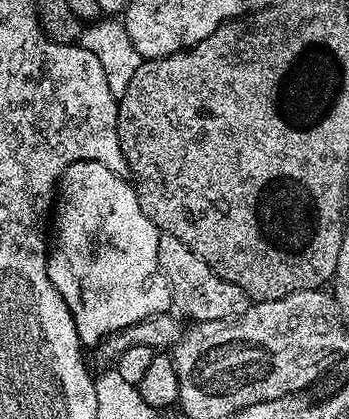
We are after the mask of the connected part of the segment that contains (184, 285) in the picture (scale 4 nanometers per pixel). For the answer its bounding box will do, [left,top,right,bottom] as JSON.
[159,235,251,323]

